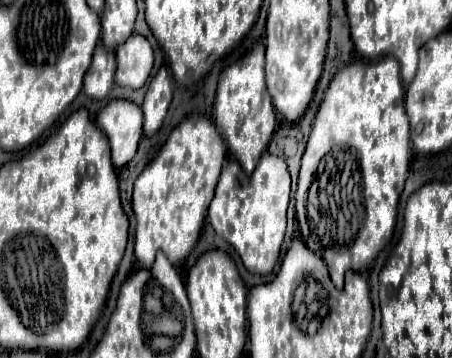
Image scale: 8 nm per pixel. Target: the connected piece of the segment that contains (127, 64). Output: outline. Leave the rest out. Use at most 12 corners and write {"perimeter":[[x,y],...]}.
{"perimeter":[[141,35],[117,47],[115,85],[139,89],[153,67]]}

